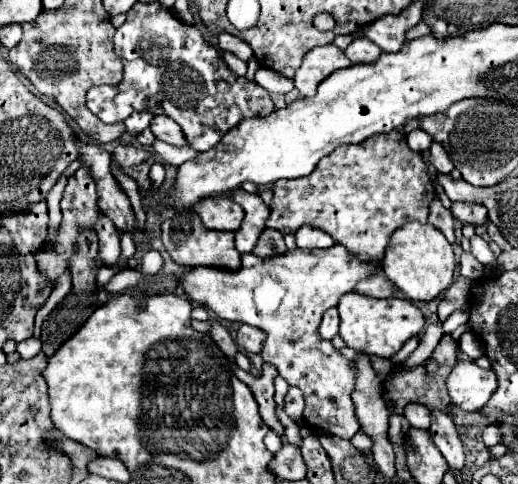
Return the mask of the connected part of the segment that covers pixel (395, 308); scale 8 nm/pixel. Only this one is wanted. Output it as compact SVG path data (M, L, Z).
M346 292L336 308L340 312L340 336L346 342L346 346L370 356L390 358L404 346L406 340L416 336L424 326L424 316L420 308L402 298L380 300L356 292Z

